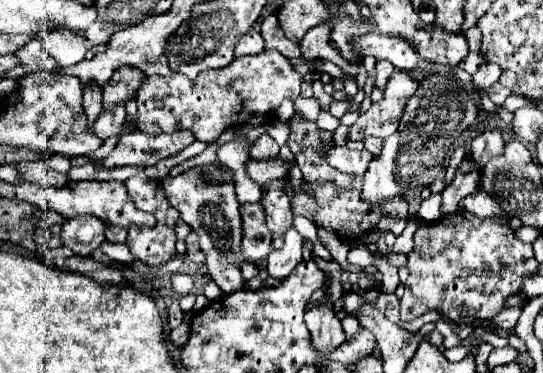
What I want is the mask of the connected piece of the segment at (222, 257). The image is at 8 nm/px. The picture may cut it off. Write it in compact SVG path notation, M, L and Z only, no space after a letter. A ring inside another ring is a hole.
M207 163L193 167L177 177L167 177L163 181L163 189L167 193L169 203L179 211L181 219L201 233L199 247L205 253L205 265L209 269L211 279L219 285L223 293L235 293L245 287L241 269L237 269L237 265L245 261L241 251L241 205L235 195L235 181L223 181L221 175L223 173L219 173L219 169L215 169L213 163Z

